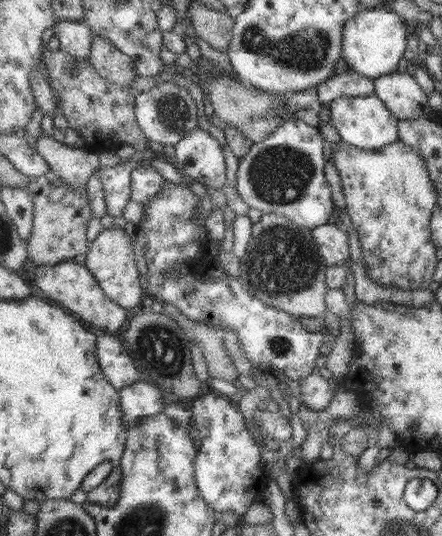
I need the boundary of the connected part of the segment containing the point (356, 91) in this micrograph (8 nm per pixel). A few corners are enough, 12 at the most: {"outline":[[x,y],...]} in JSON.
{"outline":[[346,70],[316,86],[325,115],[332,99],[374,96],[372,80]]}

